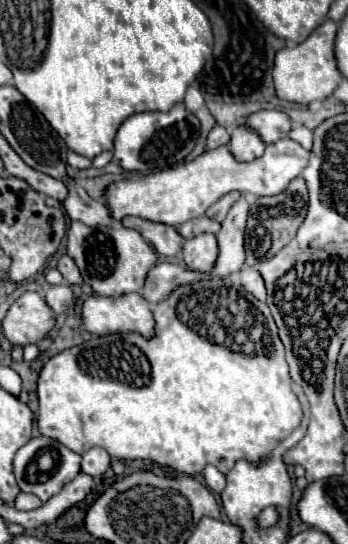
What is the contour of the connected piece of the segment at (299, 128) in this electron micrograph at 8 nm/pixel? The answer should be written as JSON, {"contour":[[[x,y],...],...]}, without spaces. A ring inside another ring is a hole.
{"contour":[[[295,125],[295,127],[291,129],[289,137],[291,137],[293,141],[301,143],[305,149],[311,149],[311,147],[313,147],[313,133],[311,133],[307,127],[303,127],[303,125]]]}

